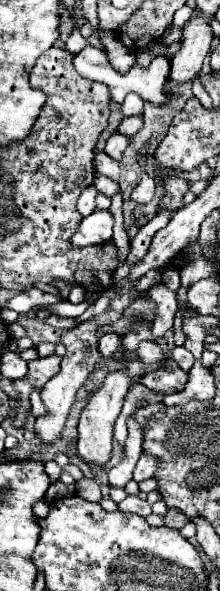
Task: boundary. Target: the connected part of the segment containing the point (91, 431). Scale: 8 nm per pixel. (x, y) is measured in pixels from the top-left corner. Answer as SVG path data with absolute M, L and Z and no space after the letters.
M140 322L140 328L138 330L130 330L128 334L122 336L122 346L124 346L124 356L122 356L122 362L120 366L124 370L118 370L118 372L110 372L108 378L104 380L104 384L100 386L98 392L94 392L90 396L90 402L88 406L84 408L82 416L80 416L80 424L78 424L78 452L80 456L86 460L86 462L94 462L98 466L106 464L110 460L110 452L112 452L112 430L114 430L114 422L122 410L122 404L124 404L124 396L128 392L128 386L132 382L132 378L136 376L142 376L148 372L148 366L138 358L134 356L136 354L136 346L142 342L142 340L152 340L152 330Z

